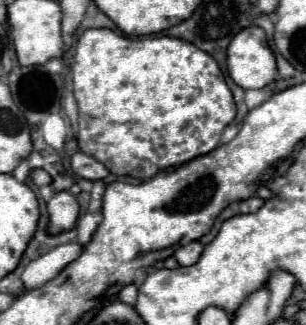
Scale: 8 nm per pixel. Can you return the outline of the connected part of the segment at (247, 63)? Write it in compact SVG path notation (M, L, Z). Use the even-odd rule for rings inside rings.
M246 27L230 41L228 73L242 89L262 89L276 79L276 59L260 27Z

